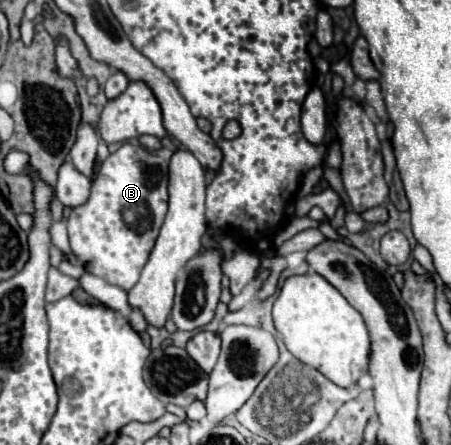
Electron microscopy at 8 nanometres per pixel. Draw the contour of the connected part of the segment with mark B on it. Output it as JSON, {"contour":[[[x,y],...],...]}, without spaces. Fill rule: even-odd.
{"contour":[[[124,143],[116,153],[102,161],[88,203],[72,209],[66,219],[72,253],[82,267],[96,277],[106,279],[130,291],[140,277],[144,263],[156,243],[168,209],[168,161],[156,153]]]}

